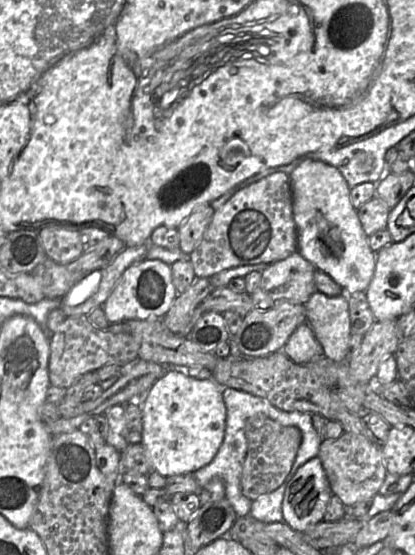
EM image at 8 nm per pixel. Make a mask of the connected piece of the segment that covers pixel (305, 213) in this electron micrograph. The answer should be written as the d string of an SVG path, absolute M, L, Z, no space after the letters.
M306 159L290 174L292 188L293 217L297 229L297 251L304 259L312 263L317 270L331 276L350 294L365 291L373 277L376 263L376 252L368 244L368 237L360 223L357 210L350 199L351 188L340 171L319 160Z

